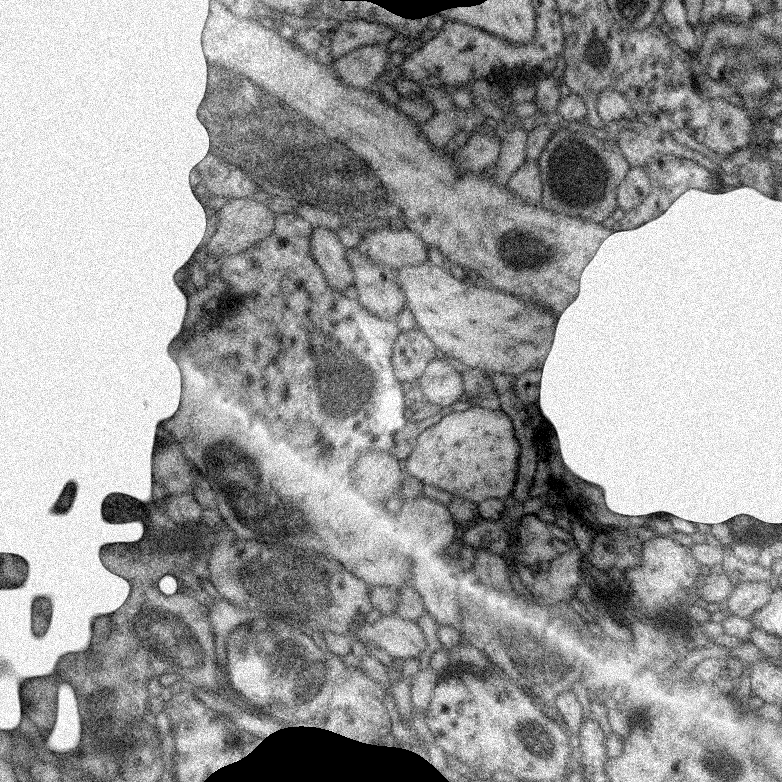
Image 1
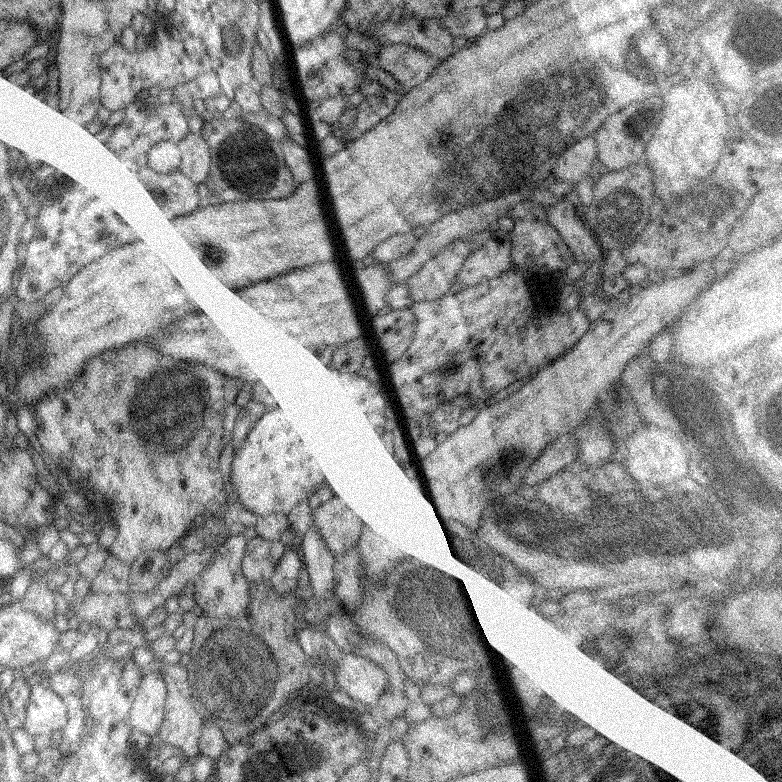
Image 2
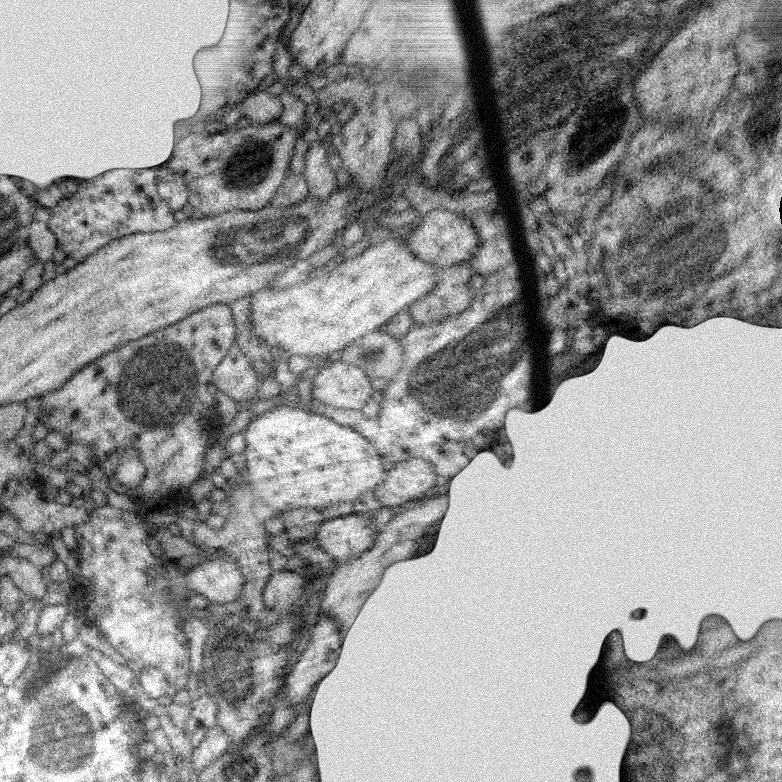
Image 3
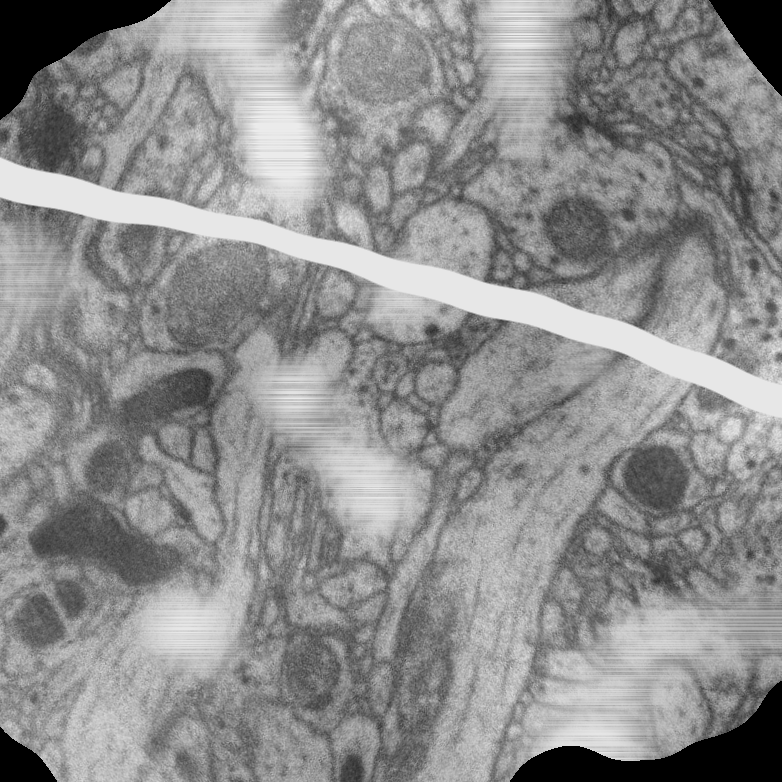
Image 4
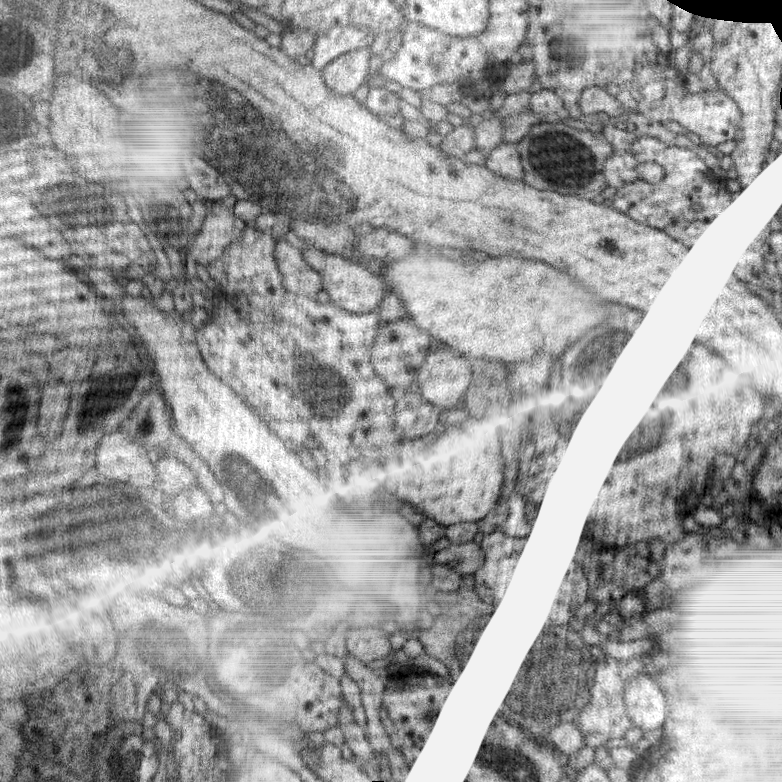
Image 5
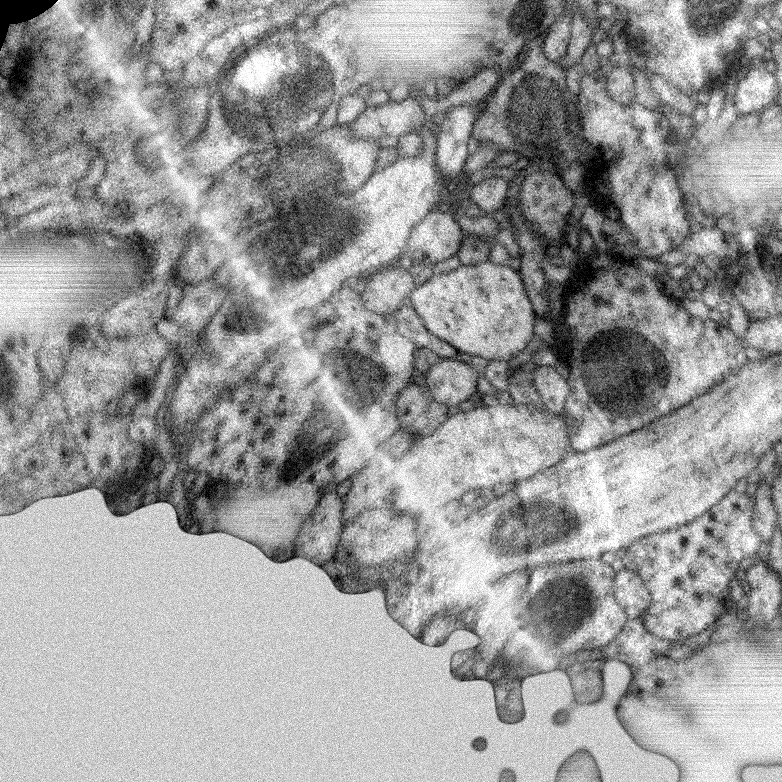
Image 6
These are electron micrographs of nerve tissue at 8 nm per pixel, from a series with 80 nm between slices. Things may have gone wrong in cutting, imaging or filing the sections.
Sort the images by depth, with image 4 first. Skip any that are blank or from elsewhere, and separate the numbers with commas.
4, 2, 5, 1, 6, 3

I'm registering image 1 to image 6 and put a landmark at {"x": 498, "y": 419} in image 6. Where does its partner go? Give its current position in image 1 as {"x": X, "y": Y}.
{"x": 481, "y": 353}

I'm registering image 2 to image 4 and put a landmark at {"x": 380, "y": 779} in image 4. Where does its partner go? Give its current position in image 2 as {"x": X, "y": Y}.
{"x": 625, "y": 92}

